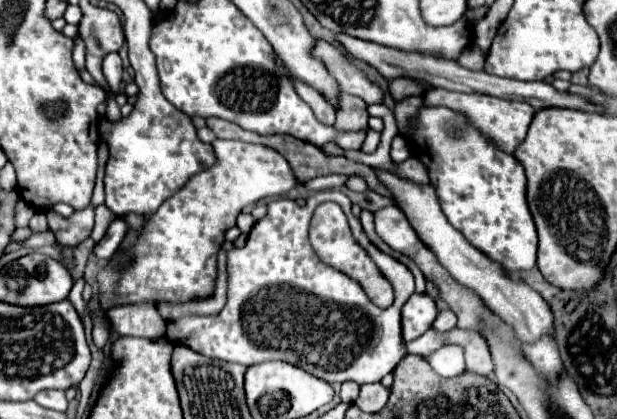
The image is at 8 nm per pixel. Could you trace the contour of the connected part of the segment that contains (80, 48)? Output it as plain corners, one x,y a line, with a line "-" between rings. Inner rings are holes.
80,34
74,38
74,50
72,50
72,58
78,72
85,69
86,46
84,40
80,38

